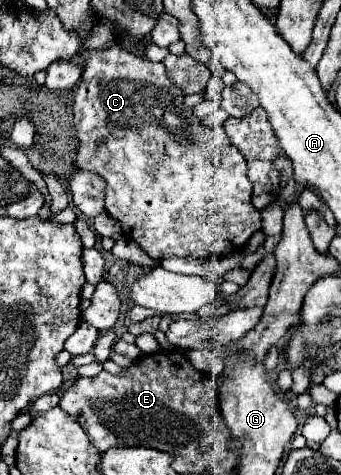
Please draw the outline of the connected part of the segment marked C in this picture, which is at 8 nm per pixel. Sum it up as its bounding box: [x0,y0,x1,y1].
[74,44,260,260]

